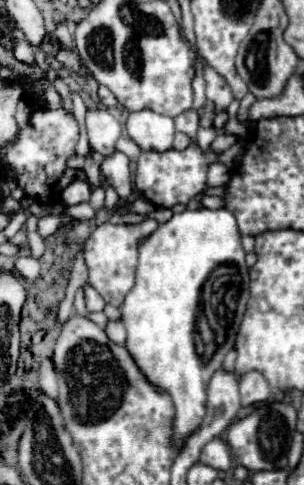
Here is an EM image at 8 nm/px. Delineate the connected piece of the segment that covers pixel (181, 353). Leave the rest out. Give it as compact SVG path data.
M186 209L174 213L170 221L160 223L158 229L138 247L136 285L126 295L120 311L128 331L126 349L132 353L140 371L160 389L168 391L176 405L174 439L178 445L202 423L206 411L206 389L212 373L222 365L226 353L236 341L240 321L250 297L248 265L242 247L242 235L236 217L228 209Z

